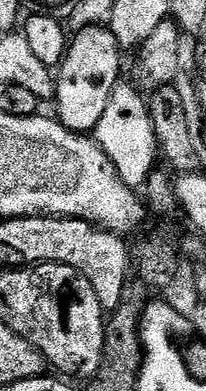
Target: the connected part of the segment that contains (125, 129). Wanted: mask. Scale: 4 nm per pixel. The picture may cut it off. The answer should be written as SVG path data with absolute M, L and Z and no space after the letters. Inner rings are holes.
M128 81L118 83L93 133L97 143L113 160L121 179L134 189L144 186L148 176L156 168L156 159L159 159L157 138L144 94L141 95Z

